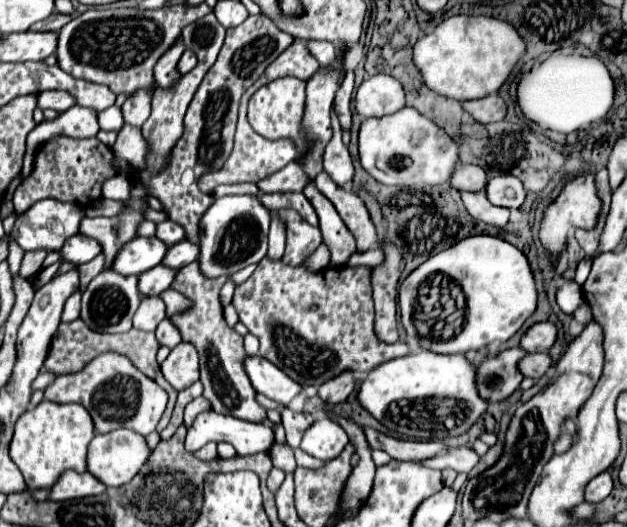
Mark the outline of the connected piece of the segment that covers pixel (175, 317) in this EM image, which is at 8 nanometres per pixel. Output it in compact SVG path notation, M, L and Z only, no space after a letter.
M198 260L176 276L176 290L184 294L192 306L188 310L182 310L180 314L172 314L170 322L180 330L184 342L192 342L200 356L200 379L204 384L204 398L210 400L212 410L218 414L232 414L242 420L260 422L266 418L266 410L260 408L254 400L252 384L248 382L248 376L244 374L244 346L242 336L236 334L224 320L224 310L220 304L220 288L226 282L226 278L204 278L200 274Z

